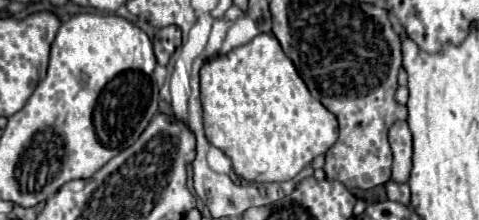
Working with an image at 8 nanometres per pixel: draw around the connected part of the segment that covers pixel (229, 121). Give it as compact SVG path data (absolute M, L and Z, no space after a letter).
M259 33L249 43L231 49L227 55L209 57L201 67L201 103L205 135L211 145L231 157L233 169L247 181L289 181L319 153L325 153L337 141L337 119L307 89L293 61L283 53L271 33Z

